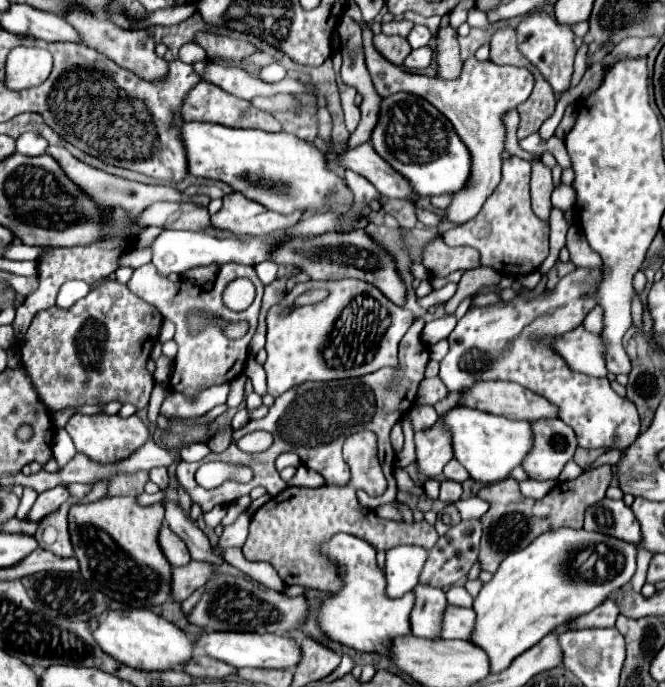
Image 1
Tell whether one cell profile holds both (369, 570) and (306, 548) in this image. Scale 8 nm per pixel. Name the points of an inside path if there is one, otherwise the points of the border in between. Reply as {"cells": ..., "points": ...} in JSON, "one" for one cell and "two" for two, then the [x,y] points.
{"cells":"two","points":[[341,581],[341,578],[336,574],[333,564],[327,563],[327,560],[320,556],[317,551],[320,544],[323,544],[329,537],[332,537]]}

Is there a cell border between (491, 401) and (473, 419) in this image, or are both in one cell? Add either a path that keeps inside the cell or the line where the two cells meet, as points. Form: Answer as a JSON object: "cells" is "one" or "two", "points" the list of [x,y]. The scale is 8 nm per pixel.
{"cells":"two","points":[[460,404],[476,410],[481,410],[482,412],[503,416],[504,418],[510,420],[525,420],[530,422]]}

